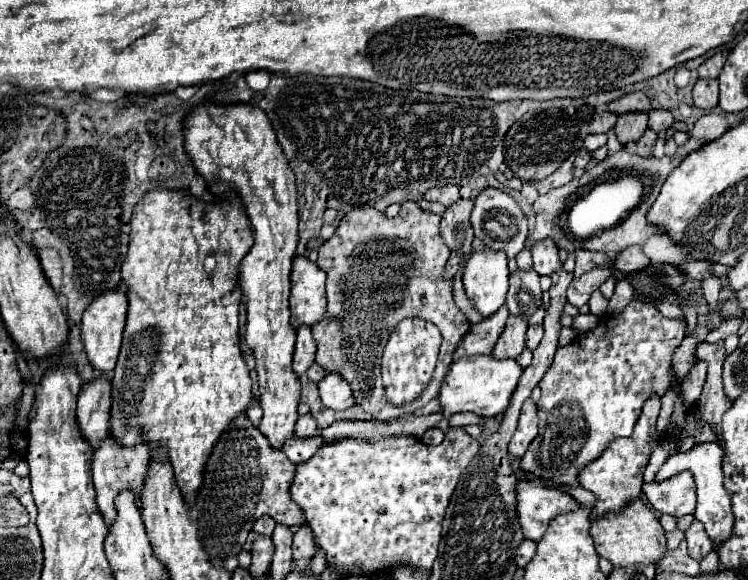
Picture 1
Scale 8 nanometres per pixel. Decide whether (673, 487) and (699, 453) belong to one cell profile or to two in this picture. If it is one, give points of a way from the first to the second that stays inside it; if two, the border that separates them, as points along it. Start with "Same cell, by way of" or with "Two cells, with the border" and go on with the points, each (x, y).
Two cells, with the border (655, 481), (667, 480), (684, 470), (692, 472), (697, 488), (697, 502), (694, 515)

